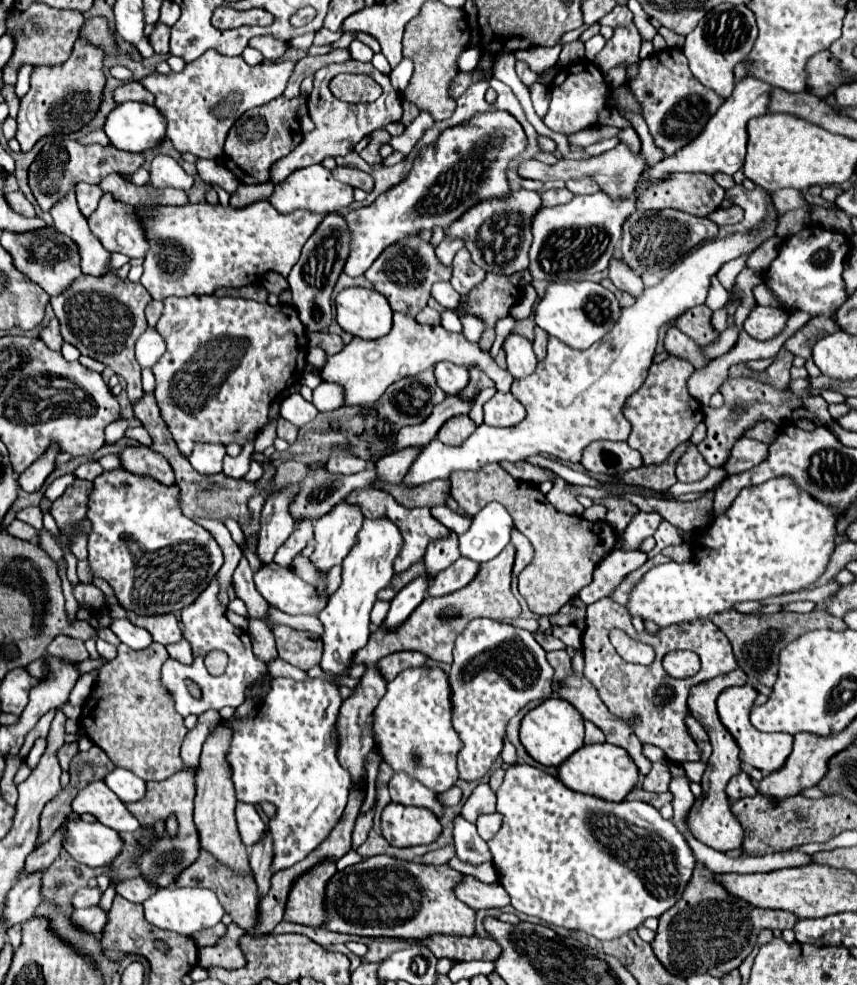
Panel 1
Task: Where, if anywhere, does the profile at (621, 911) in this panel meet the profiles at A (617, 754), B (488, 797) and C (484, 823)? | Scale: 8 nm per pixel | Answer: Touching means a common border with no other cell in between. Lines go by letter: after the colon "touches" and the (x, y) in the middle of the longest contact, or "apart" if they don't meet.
A: touches (587, 794)
B: touches (496, 801)
C: touches (498, 826)

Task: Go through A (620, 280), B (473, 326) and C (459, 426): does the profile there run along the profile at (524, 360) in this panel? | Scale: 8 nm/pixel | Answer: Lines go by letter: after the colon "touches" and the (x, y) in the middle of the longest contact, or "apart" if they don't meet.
A: apart
B: apart
C: apart

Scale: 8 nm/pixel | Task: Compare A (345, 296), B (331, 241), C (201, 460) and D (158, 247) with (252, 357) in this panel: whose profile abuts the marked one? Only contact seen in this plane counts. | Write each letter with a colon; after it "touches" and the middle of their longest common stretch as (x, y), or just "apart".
A: apart
B: touches (298, 316)
C: touches (206, 443)
D: touches (188, 295)

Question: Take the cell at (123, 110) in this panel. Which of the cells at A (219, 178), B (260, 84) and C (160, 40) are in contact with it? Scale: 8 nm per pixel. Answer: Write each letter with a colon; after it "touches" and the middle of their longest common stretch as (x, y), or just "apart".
A: apart
B: touches (164, 117)
C: apart

